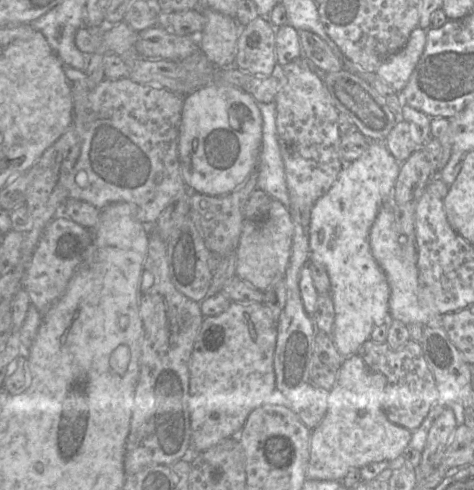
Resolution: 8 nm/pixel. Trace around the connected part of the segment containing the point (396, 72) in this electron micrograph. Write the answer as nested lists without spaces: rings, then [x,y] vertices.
[[[416,27],[404,47],[384,60],[376,71],[377,75],[398,93],[406,86],[424,51],[426,31]]]

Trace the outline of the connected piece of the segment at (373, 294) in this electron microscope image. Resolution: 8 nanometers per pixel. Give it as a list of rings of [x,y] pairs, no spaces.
[[[370,141],[368,148],[356,160],[347,163],[331,188],[313,205],[310,217],[310,257],[326,269],[330,284],[330,296],[335,310],[333,330],[330,336],[342,357],[357,354],[373,329],[389,321],[390,286],[385,273],[374,259],[369,233],[375,218],[387,200],[390,200],[399,175],[401,163],[388,151],[385,142]]]

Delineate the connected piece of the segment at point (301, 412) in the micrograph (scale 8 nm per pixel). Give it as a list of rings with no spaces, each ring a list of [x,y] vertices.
[[[306,383],[294,389],[288,396],[290,408],[310,430],[317,427],[327,412],[329,392]]]

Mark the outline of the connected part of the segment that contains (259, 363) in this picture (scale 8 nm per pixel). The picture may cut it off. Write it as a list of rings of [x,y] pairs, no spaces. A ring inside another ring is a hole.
[[[231,302],[223,313],[204,317],[189,361],[192,453],[204,452],[226,438],[237,437],[249,414],[269,403],[276,389],[276,340],[277,321],[263,303]]]

